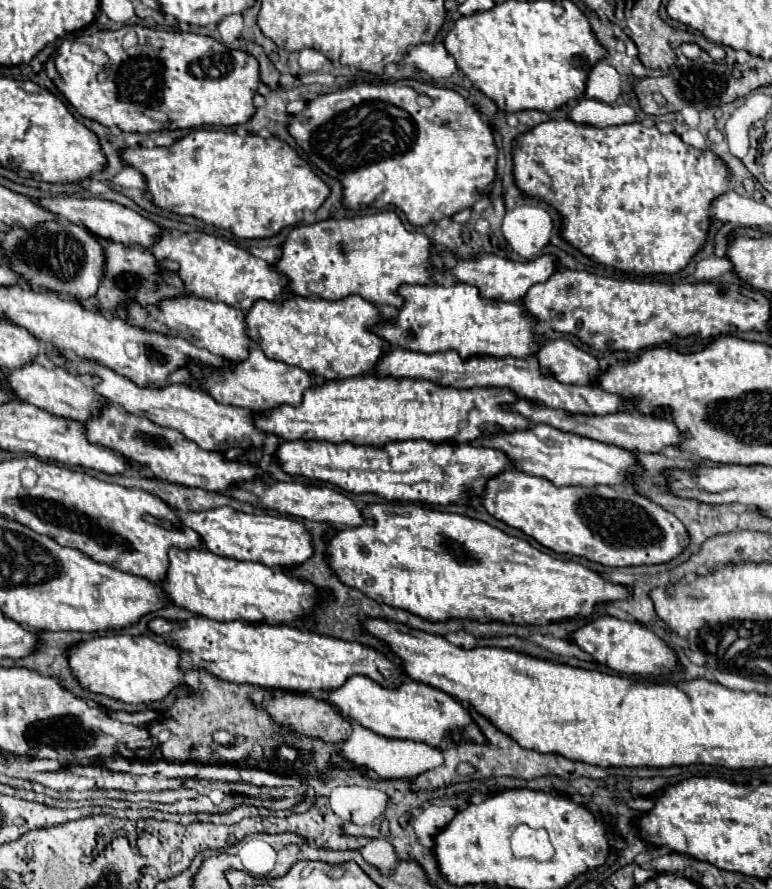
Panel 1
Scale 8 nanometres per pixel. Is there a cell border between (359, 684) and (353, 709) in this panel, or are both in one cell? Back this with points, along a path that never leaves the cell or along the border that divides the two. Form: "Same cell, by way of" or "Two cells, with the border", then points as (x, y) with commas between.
Same cell, by way of (352, 703)

